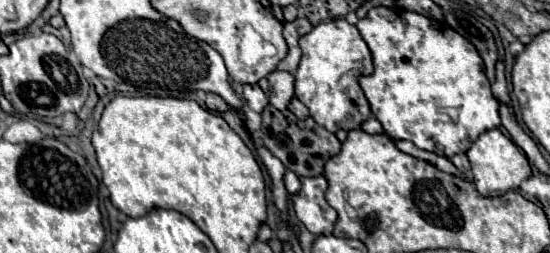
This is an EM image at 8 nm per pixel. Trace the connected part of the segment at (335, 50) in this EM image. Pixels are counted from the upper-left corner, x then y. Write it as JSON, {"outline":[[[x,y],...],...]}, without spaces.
{"outline":[[[346,18],[322,22],[314,26],[306,36],[302,36],[300,48],[302,48],[302,60],[296,70],[296,98],[310,110],[310,116],[330,132],[336,132],[338,128],[344,128],[344,130],[358,128],[360,122],[364,122],[370,116],[370,106],[368,106],[366,96],[362,94],[358,78],[374,72],[370,48],[366,46],[358,28],[348,24]]]}

